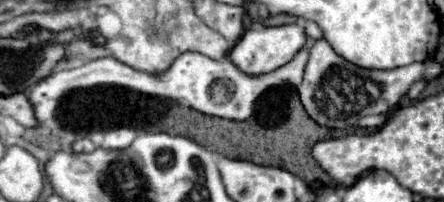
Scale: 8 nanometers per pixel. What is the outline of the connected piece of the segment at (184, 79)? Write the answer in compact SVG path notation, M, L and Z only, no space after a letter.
M304 47L284 67L280 67L272 73L264 73L264 75L248 75L248 73L240 71L230 59L218 59L216 61L216 59L210 59L202 53L186 51L180 57L176 57L174 63L166 71L162 71L162 73L144 73L144 71L138 71L134 67L128 67L126 63L122 63L114 57L102 57L102 59L88 61L80 67L56 69L56 73L52 73L52 77L48 77L48 81L42 81L40 85L36 85L34 91L30 91L28 101L34 109L34 117L36 117L38 125L42 125L44 121L48 121L54 115L60 97L66 95L68 91L90 89L90 87L96 87L96 85L116 85L116 87L140 91L140 93L154 95L154 97L176 99L178 103L190 105L194 111L200 111L204 115L216 115L216 117L224 117L224 119L244 121L252 115L252 103L266 89L278 87L278 85L298 87L300 81L302 81L302 75L304 75L306 61L308 61L308 49Z

